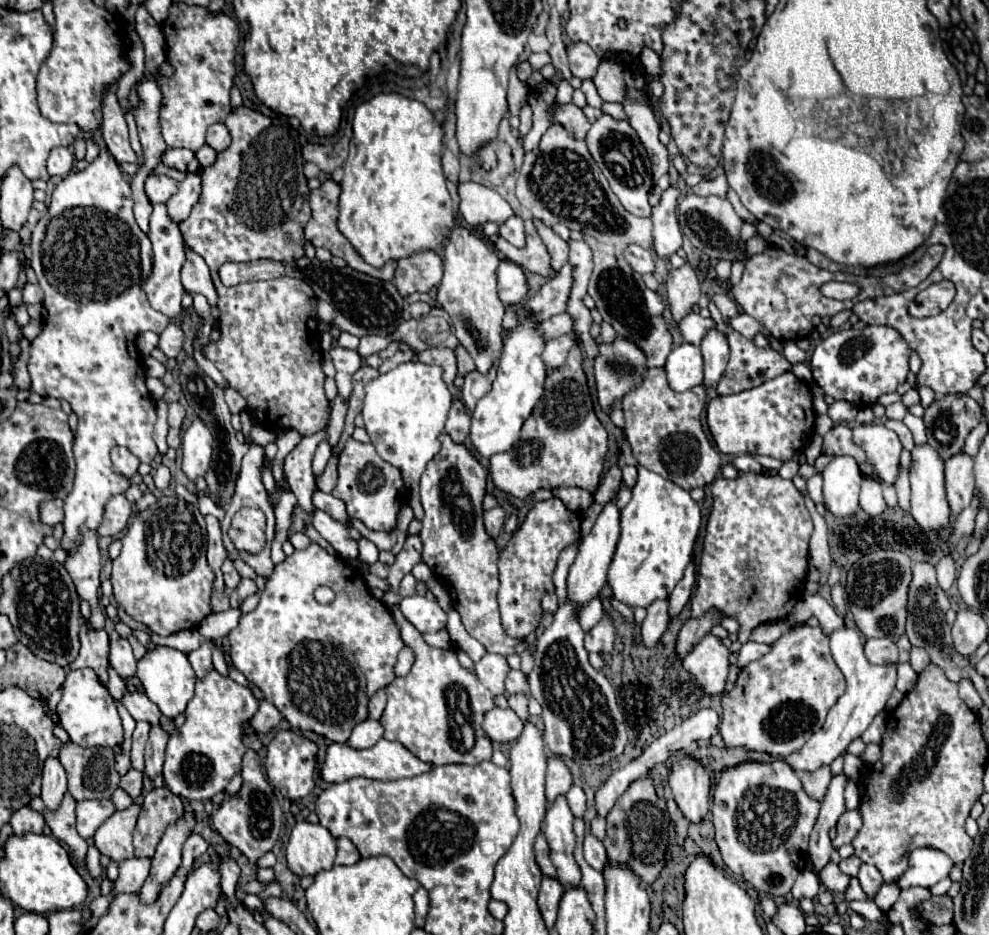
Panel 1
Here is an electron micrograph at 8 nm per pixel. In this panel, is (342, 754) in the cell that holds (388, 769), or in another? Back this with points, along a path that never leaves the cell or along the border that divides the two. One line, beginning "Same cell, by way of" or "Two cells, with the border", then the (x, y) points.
Same cell, by way of (365, 766)

